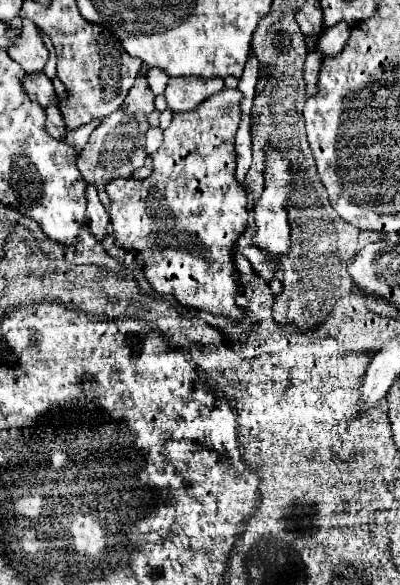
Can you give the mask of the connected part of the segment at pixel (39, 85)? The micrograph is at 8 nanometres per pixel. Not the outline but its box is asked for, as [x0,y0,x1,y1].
[25,74,57,106]

